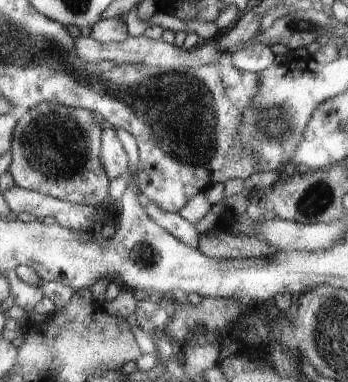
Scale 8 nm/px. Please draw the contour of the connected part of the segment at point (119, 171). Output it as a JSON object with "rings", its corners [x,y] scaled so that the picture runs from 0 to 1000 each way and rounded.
{"rings":[[[328,332],[302,335],[290,361],[290,416],[322,474],[345,458],[368,455],[371,403],[351,372],[339,366],[339,346]]]}

